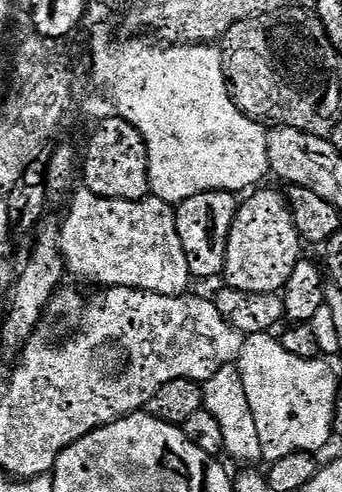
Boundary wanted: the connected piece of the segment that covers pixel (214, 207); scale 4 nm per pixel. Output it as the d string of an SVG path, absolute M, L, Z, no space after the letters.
M222 189L193 195L193 199L185 199L175 209L177 235L181 235L181 247L185 247L192 278L218 278L222 274L225 267L225 255L229 247L229 231L233 227L235 213L239 207L240 202L236 194L226 193Z

